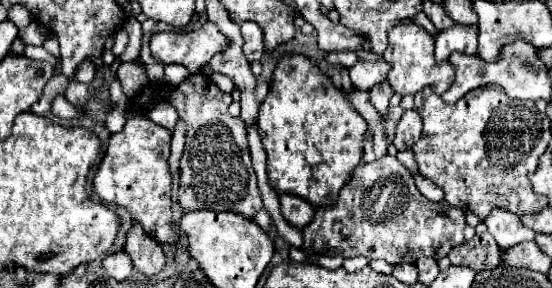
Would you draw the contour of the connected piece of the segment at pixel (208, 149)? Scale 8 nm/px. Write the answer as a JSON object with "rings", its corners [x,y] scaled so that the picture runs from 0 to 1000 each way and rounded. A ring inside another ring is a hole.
{"rings":[[[344,257],[315,313],[301,313],[301,292],[261,299],[232,354],[232,389],[268,396],[268,382],[286,354],[308,354],[326,417],[337,431],[337,500],[326,549],[326,715],[344,729],[384,729],[384,736],[428,736],[446,757],[460,757],[475,722],[475,688],[464,646],[464,604],[453,563],[446,431],[435,410],[413,396],[420,354],[417,326],[406,326],[377,264]]]}

